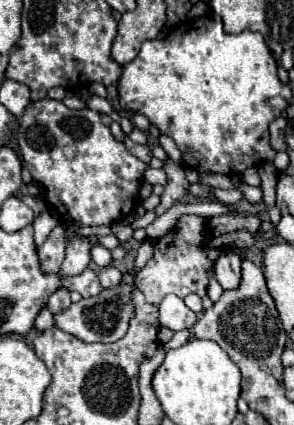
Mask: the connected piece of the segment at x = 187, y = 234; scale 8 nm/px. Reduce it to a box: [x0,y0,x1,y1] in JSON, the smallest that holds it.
[135,214,215,306]

